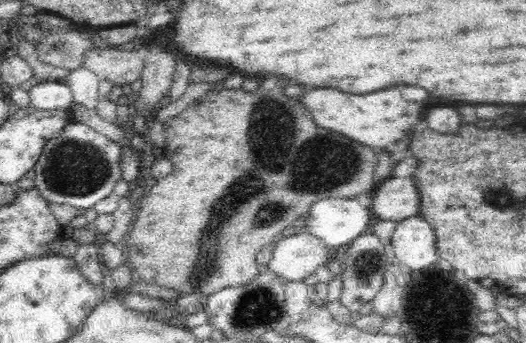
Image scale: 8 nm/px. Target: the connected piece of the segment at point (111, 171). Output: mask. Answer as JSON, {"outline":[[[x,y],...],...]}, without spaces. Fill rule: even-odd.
{"outline":[[[70,121],[60,135],[44,144],[33,167],[37,174],[33,179],[33,187],[40,190],[50,203],[66,203],[76,209],[92,208],[100,200],[113,195],[115,185],[122,179],[120,154],[117,143],[103,133],[83,123]]]}

